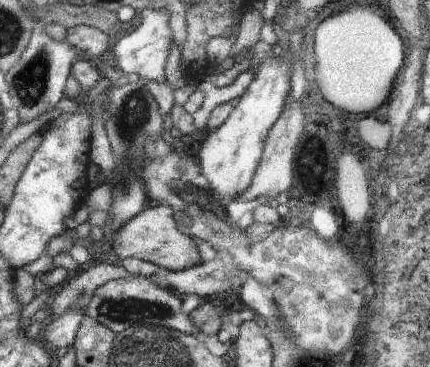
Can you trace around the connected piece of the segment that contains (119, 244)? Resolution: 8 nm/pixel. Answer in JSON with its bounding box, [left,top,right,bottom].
[111,204,203,271]

